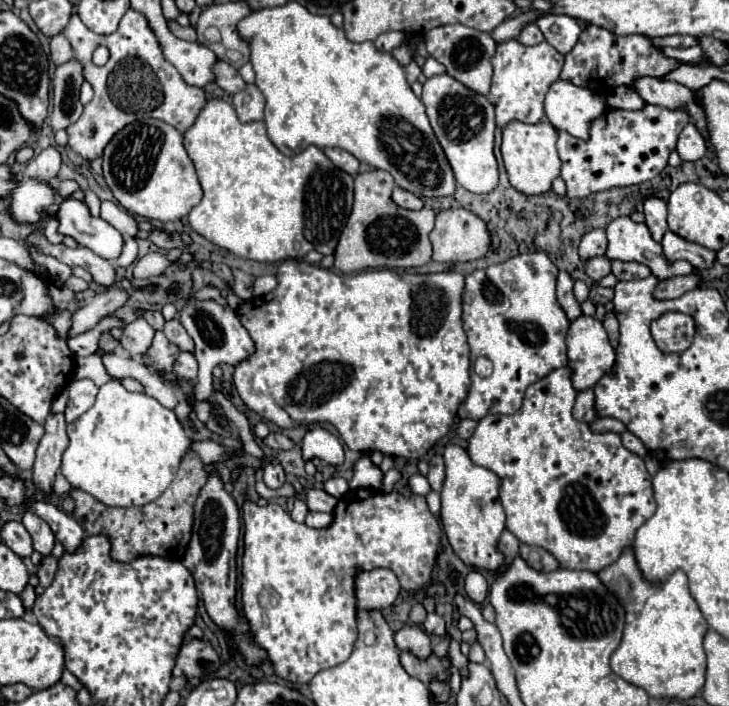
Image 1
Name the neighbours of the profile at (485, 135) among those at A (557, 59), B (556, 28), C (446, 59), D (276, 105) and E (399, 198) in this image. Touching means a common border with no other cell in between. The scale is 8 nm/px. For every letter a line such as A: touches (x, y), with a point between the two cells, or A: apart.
A: touches (494, 112)
B: apart
C: touches (464, 84)
D: touches (438, 142)
E: apart

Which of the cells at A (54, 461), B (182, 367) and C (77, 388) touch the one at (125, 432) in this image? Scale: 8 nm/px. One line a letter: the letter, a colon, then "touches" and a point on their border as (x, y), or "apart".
A: touches (66, 446)
B: apart
C: touches (87, 409)

